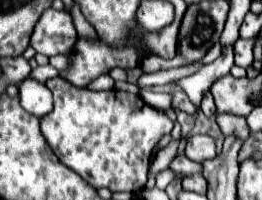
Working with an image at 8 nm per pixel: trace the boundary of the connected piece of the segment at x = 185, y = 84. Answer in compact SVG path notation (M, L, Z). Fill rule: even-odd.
M226 48L226 50L222 50L222 56L220 56L218 60L214 60L214 62L208 64L208 66L202 66L196 74L186 76L186 78L182 78L182 80L176 80L176 82L172 82L172 84L180 86L180 88L188 94L190 102L192 102L196 108L200 108L200 102L202 102L202 98L210 92L210 86L212 86L218 78L226 76L226 74L230 72L232 64L234 64L232 48Z

